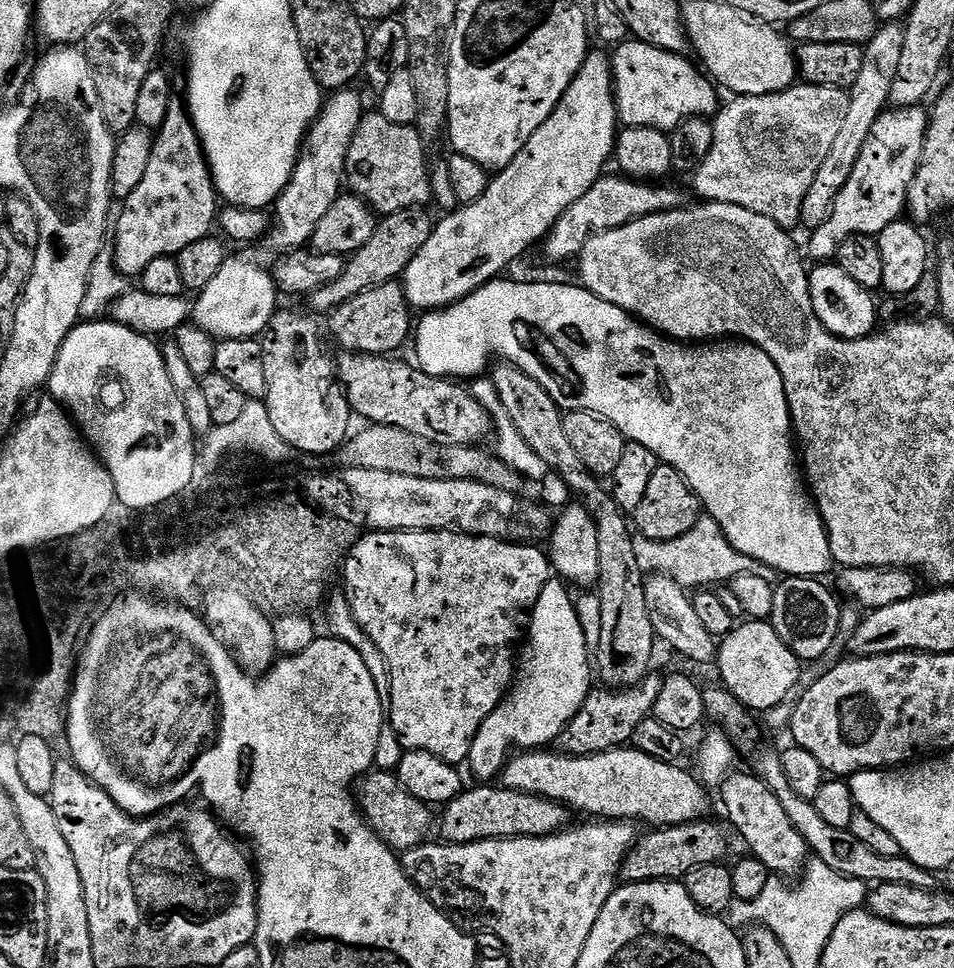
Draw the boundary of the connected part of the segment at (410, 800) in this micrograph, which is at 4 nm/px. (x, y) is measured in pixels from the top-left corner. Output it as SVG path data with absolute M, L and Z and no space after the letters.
M373 770L363 777L364 784L358 788L358 808L368 827L376 833L393 852L403 854L412 848L419 848L429 839L428 831L434 828L434 812L427 804L414 798L406 789L400 787L400 781L391 771Z

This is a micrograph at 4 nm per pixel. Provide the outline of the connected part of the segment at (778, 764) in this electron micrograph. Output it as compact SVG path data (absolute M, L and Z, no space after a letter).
M768 748L762 749L750 768L777 795L783 809L786 810L787 817L793 823L794 830L798 830L798 834L802 834L802 838L808 844L809 853L815 859L826 862L826 866L830 866L830 870L838 870L838 874L850 878L853 882L860 883L861 880L862 883L868 884L867 886L901 884L902 886L912 886L914 888L931 889L933 887L933 873L919 868L907 856L903 854L899 856L874 854L874 850L870 850L870 846L865 846L863 842L858 842L858 838L854 838L851 830L826 826L826 822L822 822L822 814L818 814L815 803L800 797L791 788L779 751L771 752Z

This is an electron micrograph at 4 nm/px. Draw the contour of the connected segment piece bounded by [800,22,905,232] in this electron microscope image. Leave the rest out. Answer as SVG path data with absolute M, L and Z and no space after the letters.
M893 22L881 25L870 43L863 47L861 73L858 74L854 86L848 90L849 106L846 110L846 117L839 126L838 135L834 138L830 152L819 166L817 177L811 183L810 191L800 207L801 225L806 226L807 231L815 231L818 226L826 222L832 213L833 202L841 193L842 187L846 186L846 182L849 181L853 166L858 162L858 155L861 154L862 146L866 144L866 138L869 137L874 122L887 109L890 89L894 84L898 67L901 65L904 45L904 29L899 23Z

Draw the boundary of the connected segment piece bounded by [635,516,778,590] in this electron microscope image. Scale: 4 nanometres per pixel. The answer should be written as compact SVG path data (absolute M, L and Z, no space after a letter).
M702 516L691 530L681 538L671 539L658 545L654 542L640 538L636 540L635 554L638 566L646 574L665 575L672 577L678 585L685 590L710 588L731 583L734 577L740 574L755 574L758 578L775 583L778 578L777 572L764 563L742 554L730 546L729 540L722 534L721 527L709 516Z

